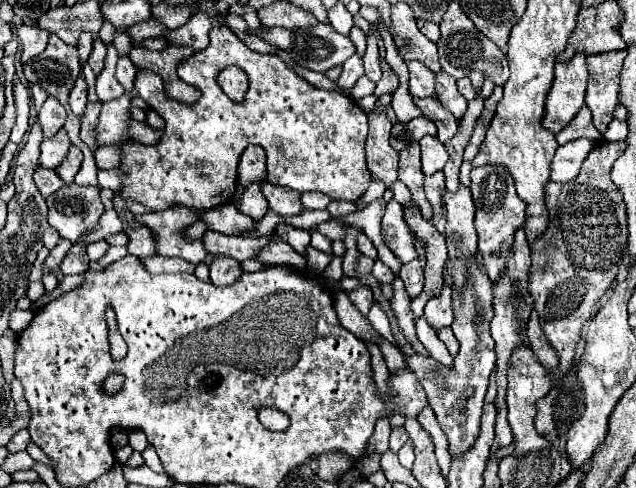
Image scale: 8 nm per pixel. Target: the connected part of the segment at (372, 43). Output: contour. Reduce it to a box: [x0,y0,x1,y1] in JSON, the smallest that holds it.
[362,33,382,83]

